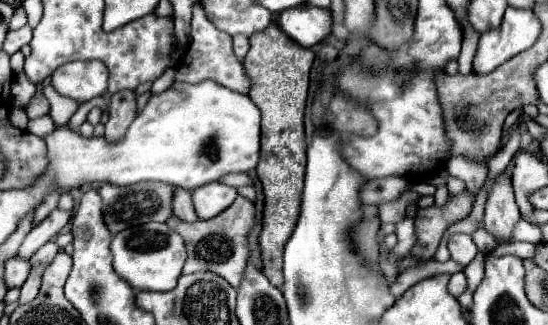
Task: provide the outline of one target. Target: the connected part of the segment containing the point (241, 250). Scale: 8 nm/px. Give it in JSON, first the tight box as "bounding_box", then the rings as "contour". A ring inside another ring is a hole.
{"bounding_box":[166,196,256,288],"contour":[[[238,196],[232,202],[230,208],[226,208],[216,218],[210,218],[206,222],[198,220],[198,222],[188,224],[188,222],[176,218],[176,216],[170,216],[166,220],[166,224],[184,238],[186,252],[188,252],[188,258],[186,258],[182,274],[204,272],[204,270],[206,272],[216,272],[230,286],[238,288],[238,284],[242,280],[242,268],[246,266],[246,260],[248,260],[248,240],[246,238],[248,238],[248,234],[250,234],[250,230],[254,226],[254,220],[256,220],[256,208],[244,196]]]}

